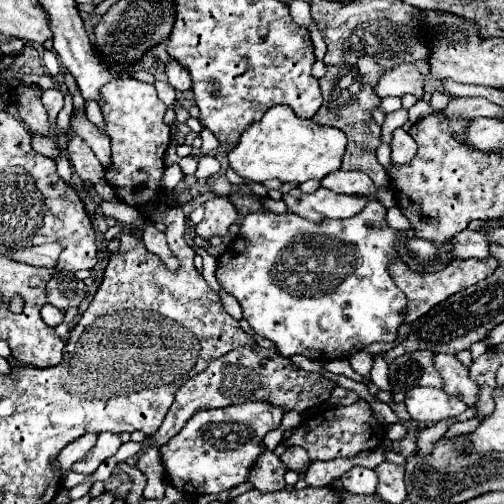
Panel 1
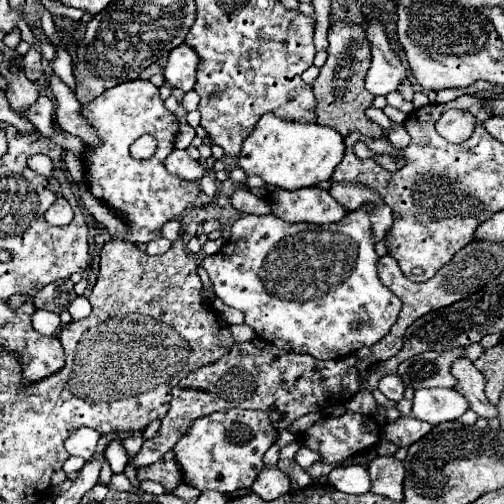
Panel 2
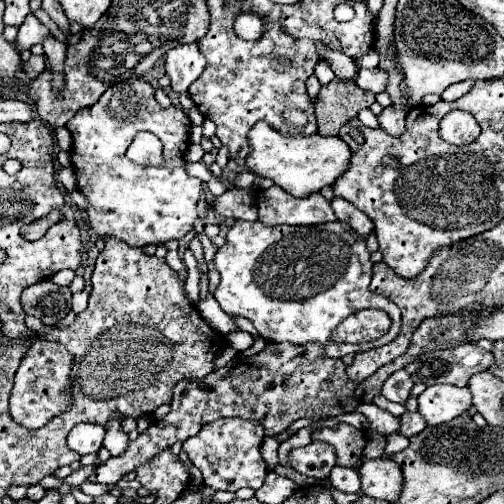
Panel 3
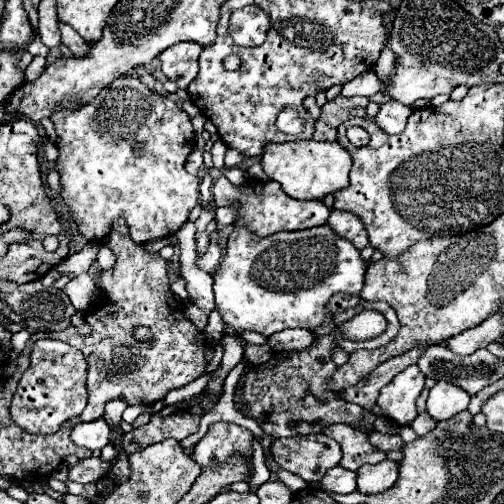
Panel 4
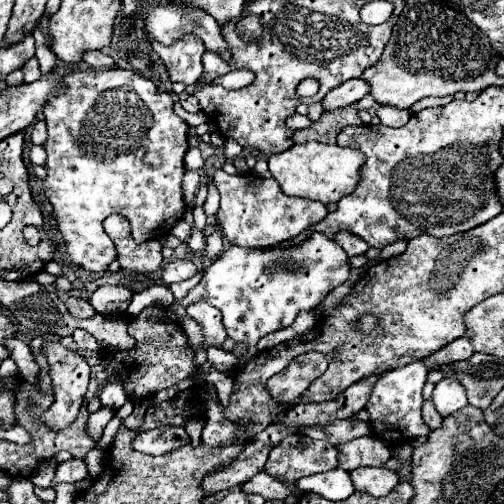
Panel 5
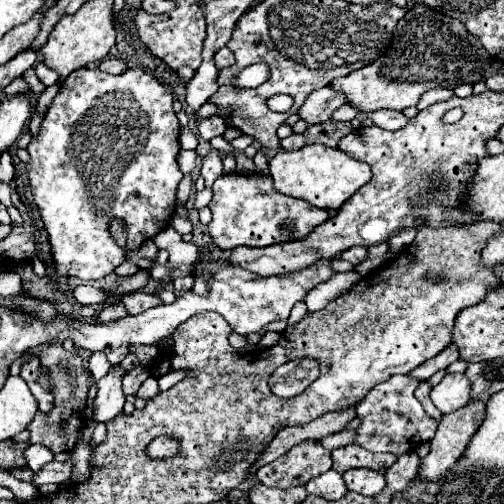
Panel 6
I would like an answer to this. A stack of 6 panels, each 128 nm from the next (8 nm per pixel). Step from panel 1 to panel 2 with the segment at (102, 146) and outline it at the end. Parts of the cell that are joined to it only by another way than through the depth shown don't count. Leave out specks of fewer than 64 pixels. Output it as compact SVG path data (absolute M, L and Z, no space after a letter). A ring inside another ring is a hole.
M52 72L50 82L48 82L54 102L56 102L56 122L60 124L60 128L66 134L78 136L84 144L92 146L98 144L98 136L96 130L92 130L92 126L80 116L80 102L76 100L74 92Z

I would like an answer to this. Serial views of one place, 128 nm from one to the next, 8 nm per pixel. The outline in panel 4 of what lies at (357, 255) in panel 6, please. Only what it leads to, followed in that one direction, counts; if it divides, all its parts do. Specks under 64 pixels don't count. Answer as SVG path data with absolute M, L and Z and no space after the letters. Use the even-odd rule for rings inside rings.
M332 210L330 218L328 218L328 226L332 228L332 232L336 236L350 240L358 250L368 246L368 236L364 232L364 226L356 220L356 216L352 216L348 212L336 212L336 210Z

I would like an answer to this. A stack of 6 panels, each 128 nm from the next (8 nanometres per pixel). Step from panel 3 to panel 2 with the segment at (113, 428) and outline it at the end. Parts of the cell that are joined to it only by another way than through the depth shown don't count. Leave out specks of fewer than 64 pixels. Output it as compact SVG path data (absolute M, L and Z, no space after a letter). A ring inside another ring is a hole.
M118 438L118 440L112 440L112 442L108 444L108 448L106 448L106 458L108 458L110 466L112 466L112 472L122 472L122 470L124 470L126 462L128 462L128 454L126 454L124 444L122 444L120 438Z

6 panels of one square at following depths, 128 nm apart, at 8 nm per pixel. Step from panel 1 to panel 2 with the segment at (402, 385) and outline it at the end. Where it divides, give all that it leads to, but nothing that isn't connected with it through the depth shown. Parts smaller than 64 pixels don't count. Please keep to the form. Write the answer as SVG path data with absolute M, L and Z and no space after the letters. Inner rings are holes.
M454 348L448 352L424 352L420 356L408 358L398 368L398 376L404 380L406 386L418 390L418 388L454 388L456 378L452 376L452 362L458 358L464 358L464 348Z

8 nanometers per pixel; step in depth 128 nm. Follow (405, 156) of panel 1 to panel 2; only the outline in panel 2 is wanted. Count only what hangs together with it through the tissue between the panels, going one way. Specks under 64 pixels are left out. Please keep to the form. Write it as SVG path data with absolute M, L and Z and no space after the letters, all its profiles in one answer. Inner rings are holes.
M392 124L390 130L388 130L388 140L392 142L394 148L406 148L406 144L410 142L410 136L408 136L408 132L404 130L404 126Z

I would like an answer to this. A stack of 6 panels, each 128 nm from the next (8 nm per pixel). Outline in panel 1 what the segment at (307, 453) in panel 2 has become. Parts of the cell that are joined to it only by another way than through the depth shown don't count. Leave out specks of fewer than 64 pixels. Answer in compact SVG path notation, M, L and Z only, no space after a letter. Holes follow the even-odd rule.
M290 446L290 448L282 454L282 460L284 460L284 464L286 464L290 470L296 470L296 472L300 472L302 468L306 468L306 466L310 464L308 454L306 454L304 448L300 448L300 446Z

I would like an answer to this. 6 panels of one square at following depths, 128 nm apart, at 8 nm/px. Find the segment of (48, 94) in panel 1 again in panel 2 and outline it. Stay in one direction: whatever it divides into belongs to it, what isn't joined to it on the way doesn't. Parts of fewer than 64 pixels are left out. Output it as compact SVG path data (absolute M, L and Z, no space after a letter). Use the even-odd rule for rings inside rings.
M40 96L24 114L24 118L28 118L40 134L44 136L52 136L52 112L54 112L54 102L46 96Z

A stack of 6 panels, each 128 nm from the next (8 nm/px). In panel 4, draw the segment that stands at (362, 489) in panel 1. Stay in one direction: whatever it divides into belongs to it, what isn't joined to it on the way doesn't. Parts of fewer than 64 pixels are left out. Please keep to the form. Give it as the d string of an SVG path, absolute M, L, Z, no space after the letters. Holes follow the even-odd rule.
M336 466L332 470L328 470L322 480L318 482L318 486L324 492L334 492L334 494L350 494L356 490L356 472L346 470L342 466Z

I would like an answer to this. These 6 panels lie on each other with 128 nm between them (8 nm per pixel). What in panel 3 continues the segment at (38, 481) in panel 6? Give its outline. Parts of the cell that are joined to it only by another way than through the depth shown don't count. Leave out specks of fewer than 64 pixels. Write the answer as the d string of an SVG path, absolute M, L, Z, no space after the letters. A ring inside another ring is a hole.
M360 310L348 316L332 332L332 342L362 343L373 341L386 334L390 328L390 318L384 310ZM268 342L262 352L254 354L250 358L246 358L244 354L236 354L230 364L226 364L220 370L214 370L204 380L196 380L196 382L182 380L180 384L176 384L174 396L172 396L172 402L170 402L170 406L172 406L170 412L162 420L154 422L136 440L130 440L128 448L120 456L116 456L116 458L112 456L108 462L96 464L96 468L94 468L92 476L88 478L88 482L94 482L94 484L116 484L124 474L136 470L140 464L146 464L156 452L160 452L164 448L170 448L174 442L184 442L184 440L196 436L204 424L214 422L218 418L254 420L266 430L266 436L278 436L280 432L284 432L298 418L318 420L318 418L330 418L330 416L354 412L356 406L358 406L358 400L354 396L356 384L348 380L344 370L346 370L346 364L342 360L328 358L324 354L324 346L318 344L318 342L316 344L302 344L302 346L294 346L290 342L284 342L284 344Z

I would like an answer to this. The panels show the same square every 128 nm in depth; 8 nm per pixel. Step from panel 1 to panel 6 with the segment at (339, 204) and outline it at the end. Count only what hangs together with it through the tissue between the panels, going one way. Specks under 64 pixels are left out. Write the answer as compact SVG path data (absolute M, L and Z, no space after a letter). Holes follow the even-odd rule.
M224 174L220 176L214 186L214 196L208 208L212 210L212 222L208 224L208 236L218 248L236 248L236 246L250 246L250 248L264 248L280 242L302 240L306 238L316 226L328 220L326 210L318 210L316 206L288 198L278 194L272 188L272 178L264 174Z

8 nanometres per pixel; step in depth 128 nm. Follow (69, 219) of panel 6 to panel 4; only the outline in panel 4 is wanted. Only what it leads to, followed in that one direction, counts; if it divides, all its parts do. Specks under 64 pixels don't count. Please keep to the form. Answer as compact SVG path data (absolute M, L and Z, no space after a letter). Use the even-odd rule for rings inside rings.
M122 76L122 78L116 78L114 82L110 82L92 102L88 104L82 104L78 110L58 110L50 116L52 124L54 124L54 130L56 130L56 136L58 136L58 142L56 142L56 148L58 148L58 160L56 160L56 168L58 168L58 174L60 174L60 186L62 186L62 200L64 204L70 208L72 212L72 220L76 222L78 226L78 232L84 240L88 242L102 242L108 232L110 232L110 222L116 218L116 216L126 216L126 222L130 226L130 238L136 242L136 244L144 244L144 242L150 242L150 240L156 240L156 238L164 238L164 236L172 236L186 220L188 220L188 214L190 210L196 206L198 198L200 198L200 180L198 176L192 176L184 170L184 162L188 158L188 154L194 150L194 128L192 128L192 122L188 118L188 114L170 98L166 96L160 96L156 92L152 92L150 88L146 88L138 78L134 76ZM136 144L144 144L142 146L142 152L136 152Z

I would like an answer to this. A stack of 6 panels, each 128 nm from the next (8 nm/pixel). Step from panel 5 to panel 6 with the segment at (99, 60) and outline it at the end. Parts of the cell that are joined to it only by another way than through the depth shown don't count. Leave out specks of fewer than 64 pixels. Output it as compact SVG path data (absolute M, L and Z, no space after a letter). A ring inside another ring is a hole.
M108 56L108 58L104 58L102 62L100 62L100 70L102 72L108 72L108 74L122 74L122 72L126 72L128 70L128 64L124 62L124 60L118 60L118 58L112 58L112 56Z

